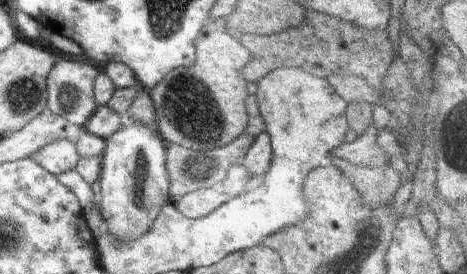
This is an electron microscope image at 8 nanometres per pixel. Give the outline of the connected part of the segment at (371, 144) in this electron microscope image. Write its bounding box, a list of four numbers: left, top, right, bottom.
[328,125,389,168]

